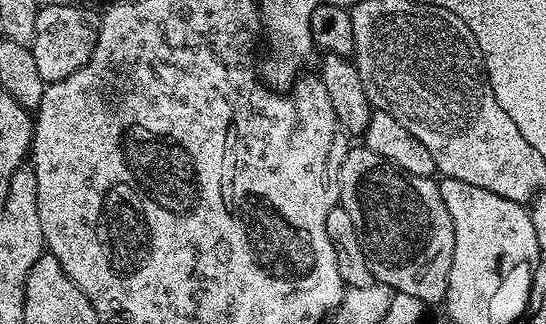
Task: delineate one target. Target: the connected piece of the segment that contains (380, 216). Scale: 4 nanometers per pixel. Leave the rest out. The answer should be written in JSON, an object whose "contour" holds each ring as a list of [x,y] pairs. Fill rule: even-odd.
{"contour":[[[366,144],[352,145],[347,151],[339,173],[339,201],[353,219],[353,228],[361,240],[361,248],[369,260],[375,281],[382,282],[397,294],[417,296],[425,304],[442,303],[447,297],[449,268],[453,268],[455,229],[441,200],[438,181],[434,177],[413,176],[398,170],[393,163],[377,156]]]}

